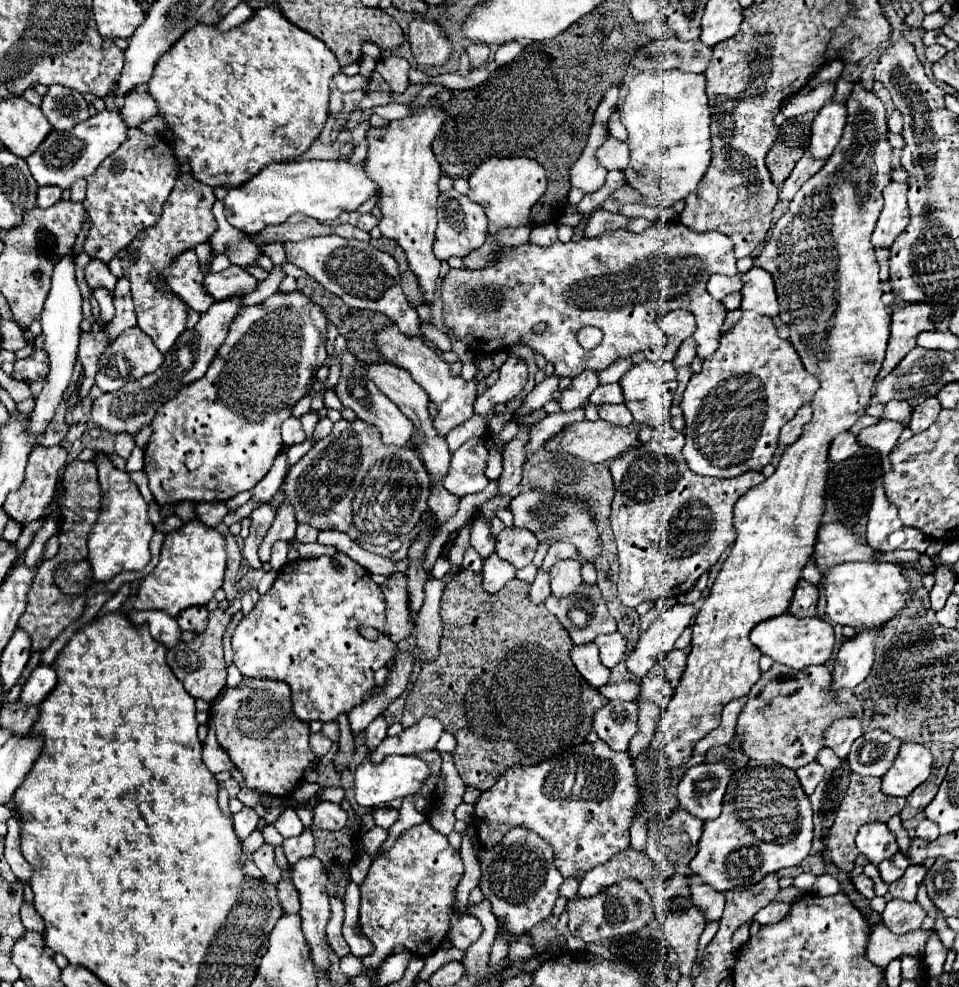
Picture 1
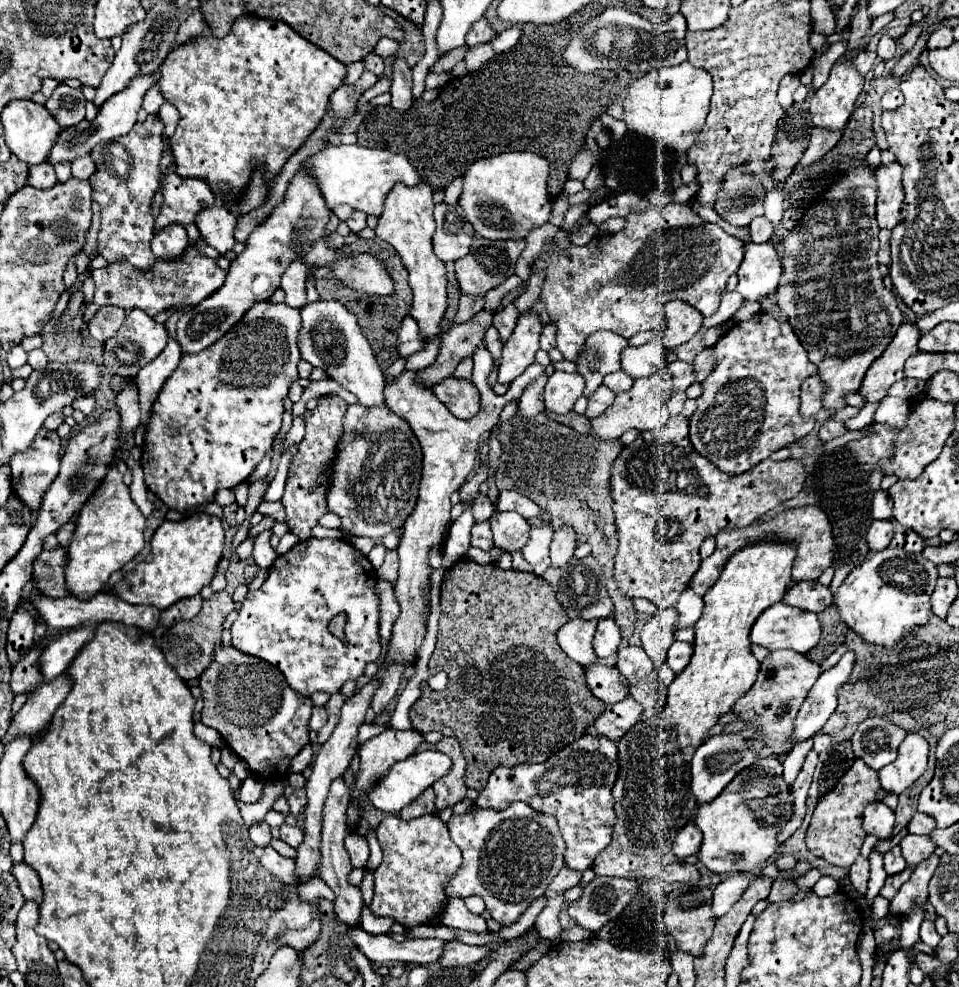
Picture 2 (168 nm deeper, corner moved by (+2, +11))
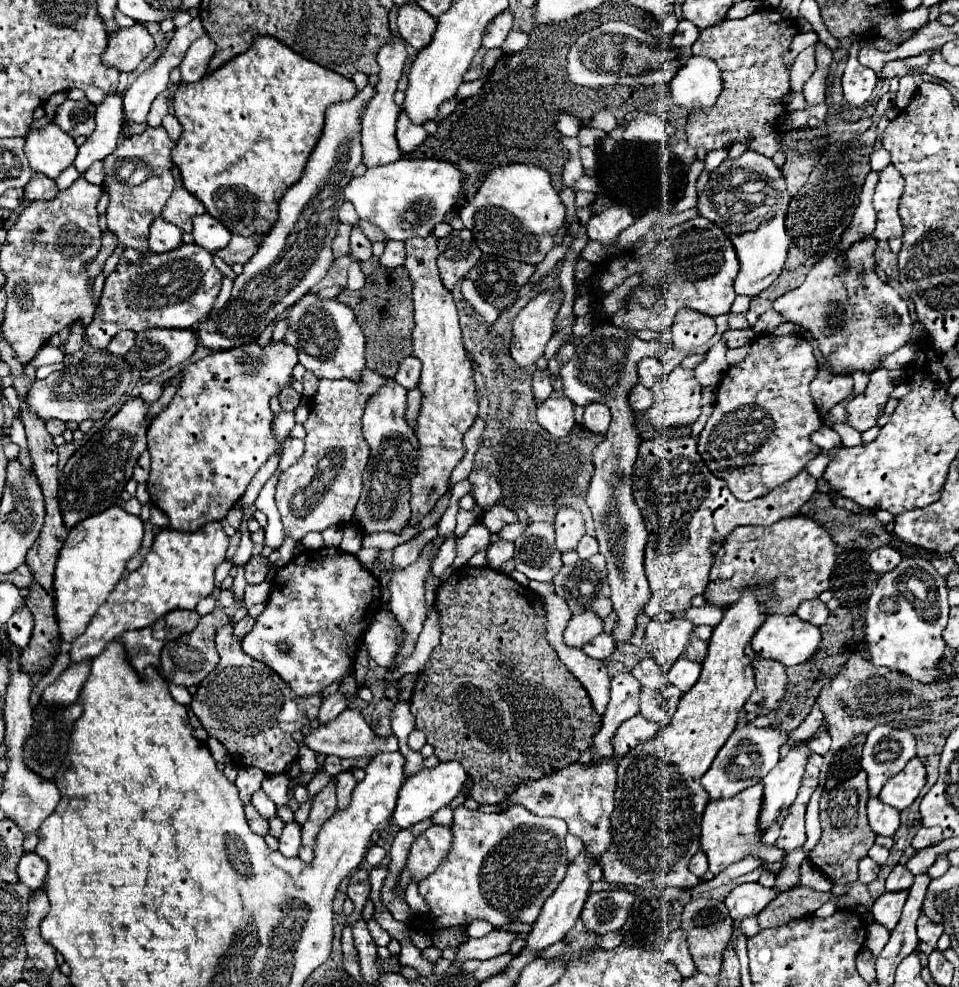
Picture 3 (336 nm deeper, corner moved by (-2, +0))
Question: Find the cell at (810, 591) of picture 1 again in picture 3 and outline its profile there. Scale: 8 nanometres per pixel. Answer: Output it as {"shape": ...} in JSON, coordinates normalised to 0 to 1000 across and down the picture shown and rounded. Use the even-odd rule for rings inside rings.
{"shape":[[[846,607],[846,609],[839,609],[835,611],[835,615],[831,617],[831,625],[835,625],[837,629],[846,631],[846,633],[858,633],[864,625],[864,617],[858,609],[854,607]]]}

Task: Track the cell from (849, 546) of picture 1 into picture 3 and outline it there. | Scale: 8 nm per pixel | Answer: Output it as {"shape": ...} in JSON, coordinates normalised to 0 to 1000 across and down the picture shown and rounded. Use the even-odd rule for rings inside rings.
{"shape":[[[819,524],[802,534],[769,534],[754,552],[758,560],[756,564],[746,566],[741,574],[741,589],[733,601],[739,611],[760,615],[771,609],[777,597],[800,595],[802,599],[787,601],[791,611],[798,613],[796,621],[827,623],[833,611],[850,607],[864,597],[864,585],[871,572],[871,550],[846,524]]]}

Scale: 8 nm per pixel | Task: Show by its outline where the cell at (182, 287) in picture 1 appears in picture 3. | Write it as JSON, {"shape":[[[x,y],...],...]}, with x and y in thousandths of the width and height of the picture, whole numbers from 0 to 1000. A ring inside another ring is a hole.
{"shape":[[[164,220],[162,226],[157,226],[157,236],[155,236],[155,252],[162,256],[172,256],[178,254],[187,248],[191,248],[189,244],[189,236],[187,230],[182,230],[180,226],[174,226],[172,222]]]}

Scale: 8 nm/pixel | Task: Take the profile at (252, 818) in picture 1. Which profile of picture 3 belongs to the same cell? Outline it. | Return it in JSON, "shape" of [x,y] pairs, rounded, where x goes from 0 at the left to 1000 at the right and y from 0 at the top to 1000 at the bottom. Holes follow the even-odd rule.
{"shape":[[[270,799],[270,801],[266,801],[264,803],[264,807],[262,807],[262,812],[264,812],[264,816],[266,816],[266,820],[276,828],[276,830],[283,830],[283,828],[287,828],[287,814],[278,807],[278,803],[274,801],[274,799]]]}

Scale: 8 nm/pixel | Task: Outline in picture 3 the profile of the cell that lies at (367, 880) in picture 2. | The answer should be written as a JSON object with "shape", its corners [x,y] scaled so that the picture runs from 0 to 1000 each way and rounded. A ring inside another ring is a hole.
{"shape":[[[389,929],[383,937],[385,937],[385,945],[387,945],[387,949],[389,949],[389,953],[391,953],[391,957],[393,957],[393,959],[401,959],[401,957],[408,953],[406,945],[404,945],[404,943],[399,943],[399,941],[395,939],[395,935],[391,933],[391,929]]]}

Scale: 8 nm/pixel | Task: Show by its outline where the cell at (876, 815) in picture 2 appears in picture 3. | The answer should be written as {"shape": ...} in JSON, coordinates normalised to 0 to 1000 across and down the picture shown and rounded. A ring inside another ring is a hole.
{"shape":[[[906,810],[904,814],[904,828],[906,836],[914,846],[931,848],[937,838],[937,822],[929,816],[923,816],[919,810]]]}

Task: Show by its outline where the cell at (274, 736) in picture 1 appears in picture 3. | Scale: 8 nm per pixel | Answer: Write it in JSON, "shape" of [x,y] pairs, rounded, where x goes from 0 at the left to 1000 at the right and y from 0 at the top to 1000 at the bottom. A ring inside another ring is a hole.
{"shape":[[[243,631],[226,639],[224,651],[230,670],[205,696],[199,710],[201,722],[208,726],[216,745],[235,755],[245,775],[270,777],[281,785],[297,783],[299,775],[312,763],[306,743],[322,737],[322,730],[331,726],[335,704],[308,706],[303,696],[287,680],[262,668],[251,658],[251,647],[243,643]]]}

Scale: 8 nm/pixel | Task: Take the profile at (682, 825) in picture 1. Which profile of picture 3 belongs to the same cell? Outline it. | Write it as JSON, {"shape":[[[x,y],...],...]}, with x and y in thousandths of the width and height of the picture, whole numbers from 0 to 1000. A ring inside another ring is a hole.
{"shape":[[[727,862],[727,864],[723,866],[723,870],[721,870],[721,874],[718,874],[718,882],[721,882],[723,887],[727,887],[729,891],[733,891],[733,887],[735,887],[735,882],[737,882],[737,868],[735,868],[733,862]]]}

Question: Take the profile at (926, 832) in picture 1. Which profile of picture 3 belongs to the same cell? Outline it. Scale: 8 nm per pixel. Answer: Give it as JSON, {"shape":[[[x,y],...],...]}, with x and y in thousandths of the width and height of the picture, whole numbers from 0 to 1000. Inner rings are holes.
{"shape":[[[960,838],[958,842],[956,842],[956,846],[952,848],[952,854],[950,854],[950,858],[952,860],[965,860],[965,858],[971,858],[971,856],[977,856],[979,852],[983,852],[983,846],[981,846],[981,842],[979,842],[979,838]]]}

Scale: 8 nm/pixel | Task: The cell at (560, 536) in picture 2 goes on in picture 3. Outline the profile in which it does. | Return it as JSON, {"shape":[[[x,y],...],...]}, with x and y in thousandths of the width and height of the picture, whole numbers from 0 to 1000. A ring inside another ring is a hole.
{"shape":[[[585,514],[579,520],[579,550],[585,560],[602,554],[604,546],[610,542],[610,528],[606,520],[597,514]]]}

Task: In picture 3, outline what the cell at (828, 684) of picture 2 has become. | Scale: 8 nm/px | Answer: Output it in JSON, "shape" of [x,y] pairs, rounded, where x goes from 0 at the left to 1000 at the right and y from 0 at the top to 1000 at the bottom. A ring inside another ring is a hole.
{"shape":[[[842,751],[835,755],[823,759],[823,765],[814,769],[802,785],[796,789],[796,818],[791,826],[791,844],[798,844],[814,826],[816,820],[821,820],[831,805],[831,799],[835,795],[835,787],[842,773]]]}

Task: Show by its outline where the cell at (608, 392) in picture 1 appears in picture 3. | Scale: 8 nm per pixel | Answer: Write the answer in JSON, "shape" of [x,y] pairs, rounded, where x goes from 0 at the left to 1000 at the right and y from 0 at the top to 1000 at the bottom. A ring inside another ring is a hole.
{"shape":[[[662,390],[656,398],[656,408],[662,416],[675,416],[675,412],[679,412],[679,408],[681,408],[679,394],[675,394],[670,390]]]}

